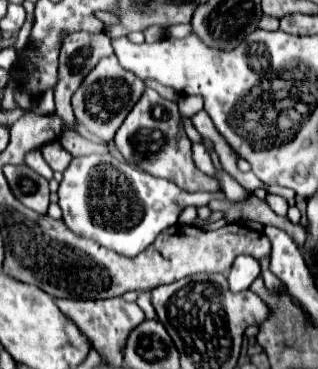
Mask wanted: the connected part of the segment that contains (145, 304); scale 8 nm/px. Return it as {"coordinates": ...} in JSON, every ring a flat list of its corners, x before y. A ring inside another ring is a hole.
{"coordinates":[[142,291,142,293,138,295,138,301,136,301,136,303,138,303,140,309,146,313,148,319,154,319,154,317,156,317,156,311,154,311,154,307,152,307,152,303,150,303,150,293,148,293,148,291]]}

